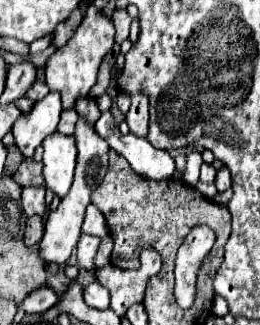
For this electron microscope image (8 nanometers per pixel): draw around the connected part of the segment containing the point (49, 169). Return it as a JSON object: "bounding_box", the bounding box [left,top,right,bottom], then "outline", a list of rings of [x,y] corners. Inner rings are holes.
{"bounding_box":[44,132,76,198],"outline":[[[58,132],[44,140],[44,188],[54,196],[64,198],[72,186],[74,164],[76,164],[76,144],[74,138],[60,138]]]}

